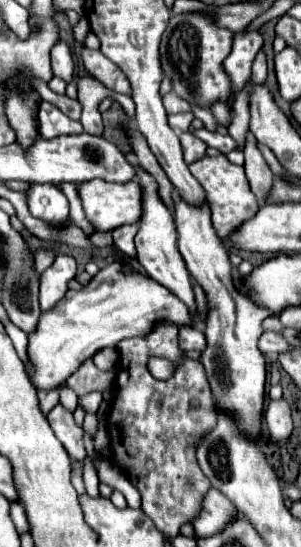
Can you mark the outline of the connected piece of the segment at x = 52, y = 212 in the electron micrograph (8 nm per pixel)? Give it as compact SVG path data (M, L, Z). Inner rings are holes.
M30 183L28 189L24 191L28 209L34 217L54 223L54 225L64 225L70 221L70 207L68 199L62 193L60 185L54 183Z

